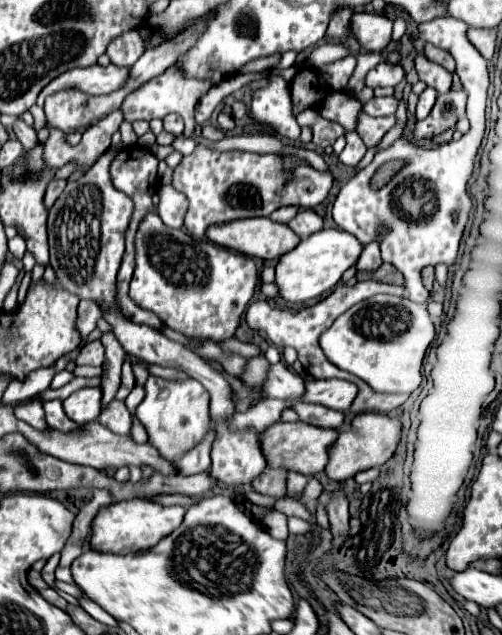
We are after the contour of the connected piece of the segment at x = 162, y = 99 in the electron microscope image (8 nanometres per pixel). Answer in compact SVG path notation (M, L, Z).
M170 67L166 73L150 79L148 83L144 83L142 87L138 87L138 91L132 91L124 103L122 103L122 111L124 111L124 119L126 121L136 121L136 119L164 119L168 113L178 113L182 115L186 129L184 135L192 137L196 131L196 121L194 121L194 109L198 105L198 101L212 89L216 87L216 83L210 83L210 79L184 79L186 75L182 75L182 71L174 71L174 67Z

